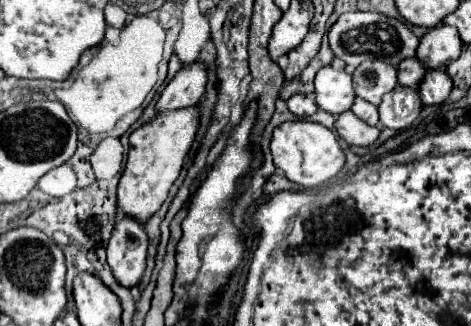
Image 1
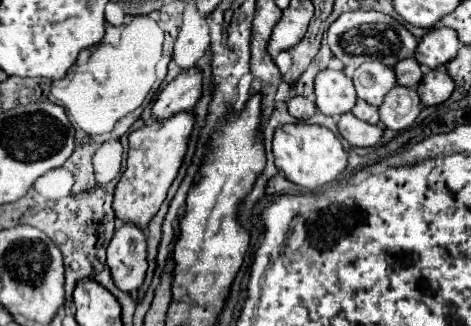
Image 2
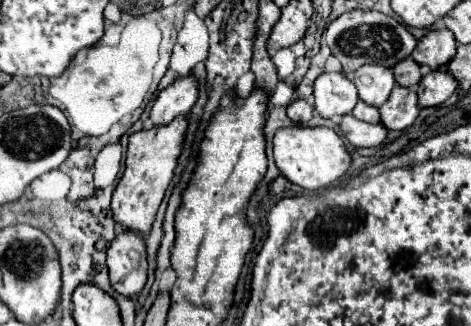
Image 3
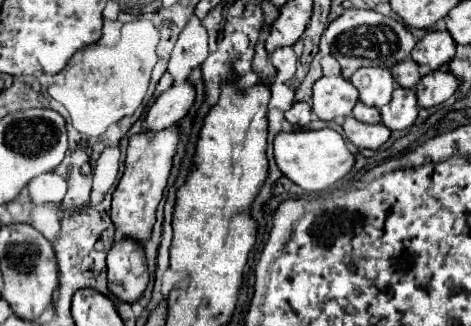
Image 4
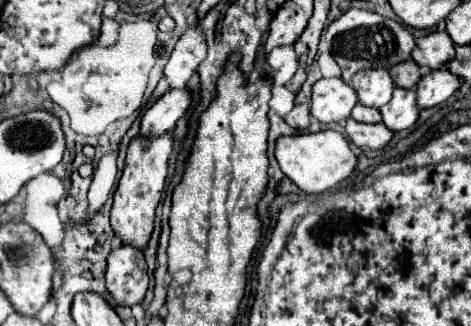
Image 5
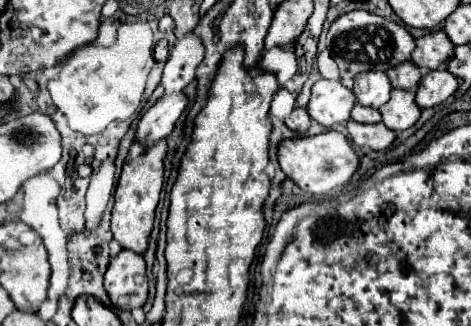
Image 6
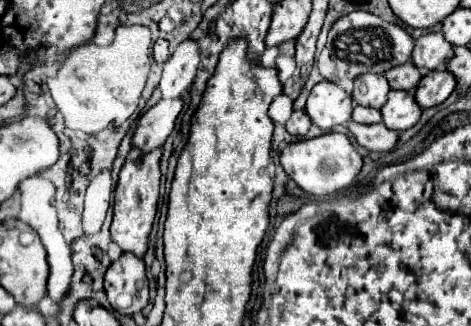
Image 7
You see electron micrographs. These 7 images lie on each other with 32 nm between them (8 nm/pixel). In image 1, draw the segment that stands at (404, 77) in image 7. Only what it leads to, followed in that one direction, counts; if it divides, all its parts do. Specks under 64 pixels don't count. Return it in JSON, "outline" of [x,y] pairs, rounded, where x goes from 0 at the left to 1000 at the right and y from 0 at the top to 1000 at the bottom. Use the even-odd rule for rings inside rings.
{"outline":[[[887,178],[854,184],[845,202],[845,252],[866,270],[887,270],[900,227],[904,227],[904,209],[900,209],[900,196],[892,196]]]}

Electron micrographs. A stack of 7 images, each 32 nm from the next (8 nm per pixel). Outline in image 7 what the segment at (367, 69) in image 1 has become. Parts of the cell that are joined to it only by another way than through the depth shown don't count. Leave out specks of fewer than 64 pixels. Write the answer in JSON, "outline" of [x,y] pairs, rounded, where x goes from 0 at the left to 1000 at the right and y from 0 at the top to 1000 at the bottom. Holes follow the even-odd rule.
{"outline":[[[773,227],[752,245],[747,301],[764,325],[811,331],[824,307],[824,282],[828,282],[828,264],[815,227]]]}

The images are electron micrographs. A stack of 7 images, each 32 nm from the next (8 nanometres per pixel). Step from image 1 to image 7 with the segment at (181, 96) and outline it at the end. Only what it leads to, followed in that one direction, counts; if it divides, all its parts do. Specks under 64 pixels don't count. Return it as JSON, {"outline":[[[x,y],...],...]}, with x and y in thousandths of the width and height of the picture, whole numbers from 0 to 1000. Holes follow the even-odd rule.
{"outline":[[[340,307],[331,325],[323,325],[301,362],[293,368],[293,393],[280,423],[280,448],[297,454],[301,466],[318,466],[335,448],[344,448],[357,423],[357,411],[369,399],[369,374],[378,350],[391,331],[391,307]]]}

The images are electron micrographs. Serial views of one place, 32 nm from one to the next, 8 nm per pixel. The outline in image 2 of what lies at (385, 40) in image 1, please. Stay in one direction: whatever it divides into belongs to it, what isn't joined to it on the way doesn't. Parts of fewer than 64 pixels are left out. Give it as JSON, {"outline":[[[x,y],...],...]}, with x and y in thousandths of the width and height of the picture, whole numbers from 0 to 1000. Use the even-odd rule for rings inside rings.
{"outline":[[[752,31],[730,37],[692,98],[696,141],[713,178],[722,178],[739,221],[760,209],[769,190],[807,184],[820,202],[841,202],[849,184],[879,172],[887,123],[875,98],[866,98],[845,61],[811,43],[811,37],[777,37]]]}

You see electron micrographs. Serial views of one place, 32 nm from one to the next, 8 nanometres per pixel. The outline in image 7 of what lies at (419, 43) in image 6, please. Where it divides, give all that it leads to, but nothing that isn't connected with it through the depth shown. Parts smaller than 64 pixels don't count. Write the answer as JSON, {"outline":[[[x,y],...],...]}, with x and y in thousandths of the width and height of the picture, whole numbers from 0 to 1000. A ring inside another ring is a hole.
{"outline":[[[913,98],[883,123],[883,141],[875,160],[875,190],[887,209],[926,215],[934,196],[943,196],[960,178],[960,160],[964,160],[964,147],[960,147],[960,135],[951,135],[951,123],[943,117],[938,98]]]}

